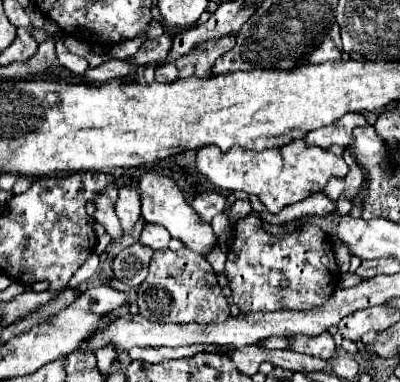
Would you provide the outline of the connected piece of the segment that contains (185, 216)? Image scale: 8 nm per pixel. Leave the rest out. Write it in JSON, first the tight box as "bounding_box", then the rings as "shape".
{"bounding_box":[139,171,217,255],"shape":[[[143,171],[141,179],[139,179],[139,195],[141,195],[141,203],[143,203],[143,219],[147,223],[163,225],[171,233],[171,237],[181,239],[185,243],[185,247],[189,247],[191,251],[205,255],[205,251],[217,243],[217,237],[215,237],[211,225],[201,223],[201,219],[197,219],[197,213],[187,205],[177,183],[173,183],[173,179],[169,179],[167,175],[161,175],[155,171]]]}

